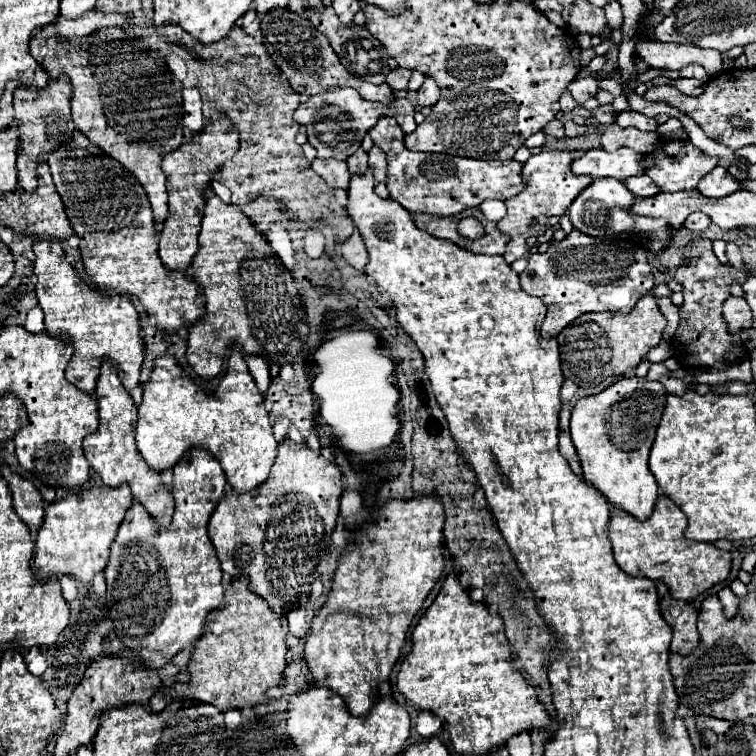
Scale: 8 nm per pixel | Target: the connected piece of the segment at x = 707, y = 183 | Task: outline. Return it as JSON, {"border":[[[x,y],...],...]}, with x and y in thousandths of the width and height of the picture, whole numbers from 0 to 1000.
{"border":[[[946,221],[940,229],[935,229],[925,242],[922,250],[927,258],[933,261],[959,261],[964,255],[972,255],[978,250],[978,242],[962,229],[962,224],[956,221]]]}

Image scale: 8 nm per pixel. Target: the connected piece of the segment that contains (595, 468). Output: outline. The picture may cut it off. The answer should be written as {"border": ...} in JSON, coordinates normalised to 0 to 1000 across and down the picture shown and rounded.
{"border":[[[819,499],[795,520],[766,528],[755,544],[755,581],[766,599],[774,636],[795,649],[808,668],[845,687],[861,681],[872,655],[872,642],[858,623],[856,607],[880,528],[882,517],[872,504]]]}

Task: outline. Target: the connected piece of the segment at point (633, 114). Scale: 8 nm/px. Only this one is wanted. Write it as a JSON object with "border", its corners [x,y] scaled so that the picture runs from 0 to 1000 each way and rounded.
{"border":[[[821,147],[816,152],[816,165],[819,168],[843,168],[851,173],[866,173],[869,171],[866,157],[851,152],[851,149],[843,149],[843,147]]]}

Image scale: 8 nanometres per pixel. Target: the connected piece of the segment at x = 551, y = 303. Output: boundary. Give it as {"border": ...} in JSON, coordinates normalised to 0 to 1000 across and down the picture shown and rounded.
{"border":[[[758,303],[745,319],[729,319],[726,329],[721,335],[705,335],[700,340],[700,348],[694,358],[687,364],[689,369],[689,382],[700,390],[713,393],[721,406],[724,406],[724,419],[716,430],[716,446],[737,446],[745,433],[750,433],[761,419],[779,414],[779,411],[816,411],[816,414],[832,414],[845,393],[856,390],[864,377],[864,361],[861,351],[856,345],[856,329],[853,327],[837,327],[837,329],[824,329],[824,327],[811,327],[803,329],[803,324],[792,321],[776,321],[782,313],[771,311],[769,306]]]}

